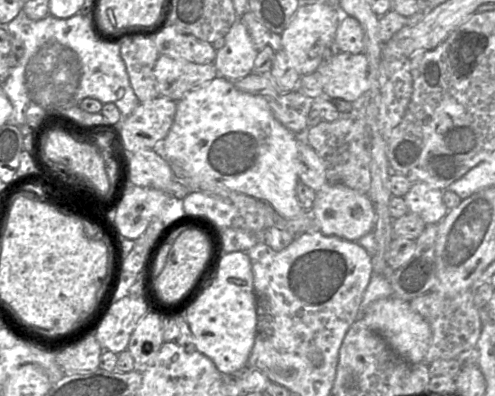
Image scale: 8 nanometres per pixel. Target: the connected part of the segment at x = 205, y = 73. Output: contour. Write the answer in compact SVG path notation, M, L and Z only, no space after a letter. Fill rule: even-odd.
M160 55L154 75L158 94L179 101L187 92L207 84L219 73L213 63L192 63Z

